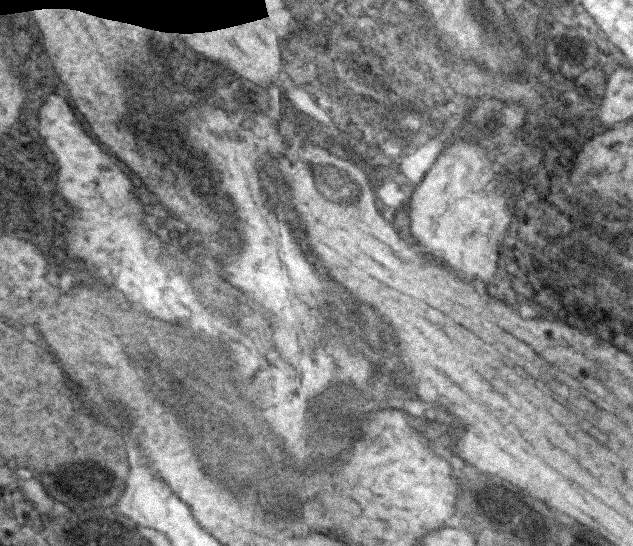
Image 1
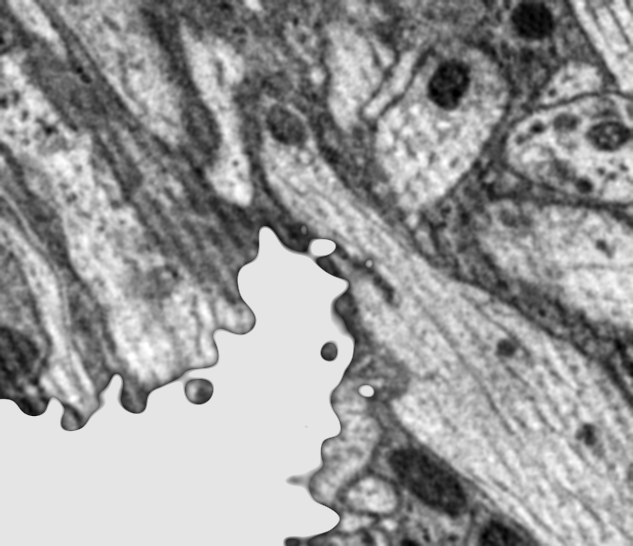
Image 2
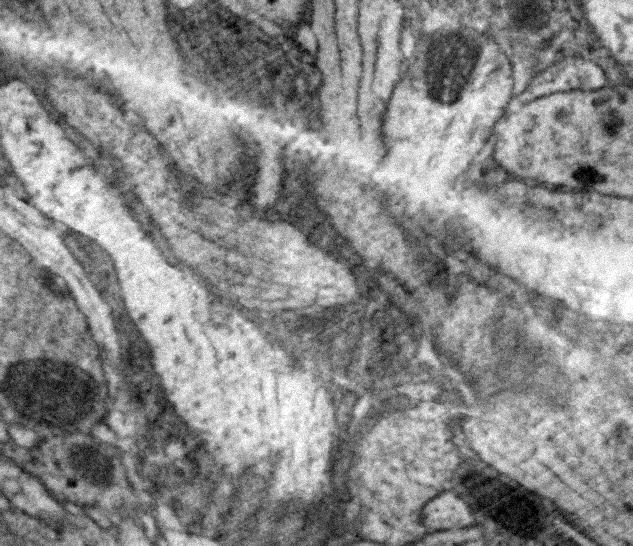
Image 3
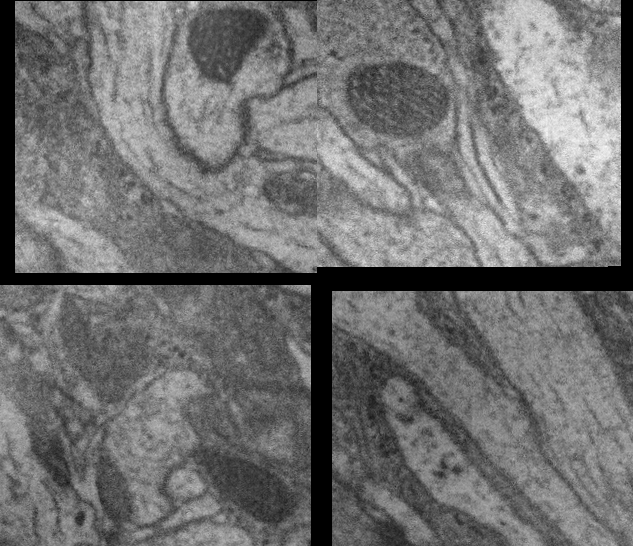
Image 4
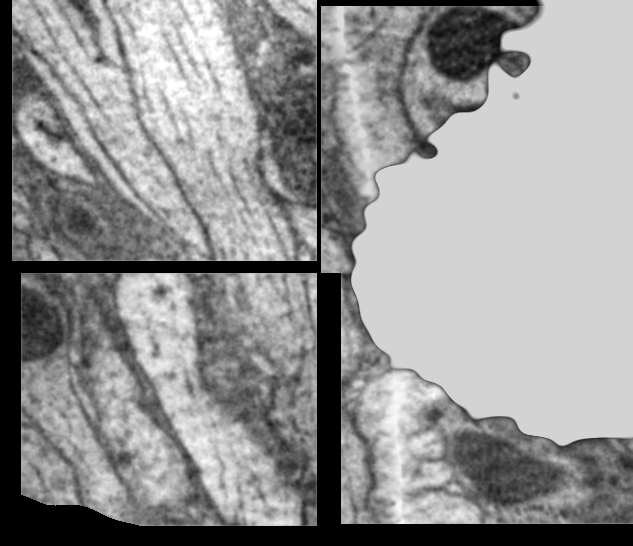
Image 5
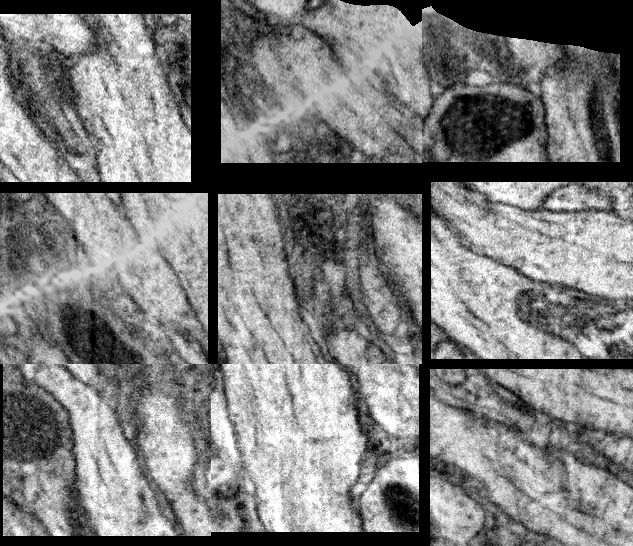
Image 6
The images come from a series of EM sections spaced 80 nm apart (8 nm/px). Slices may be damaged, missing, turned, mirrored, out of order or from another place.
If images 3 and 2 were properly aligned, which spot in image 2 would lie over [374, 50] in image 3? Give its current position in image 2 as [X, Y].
[376, 51]

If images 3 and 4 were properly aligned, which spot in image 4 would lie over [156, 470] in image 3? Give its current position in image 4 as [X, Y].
[509, 170]

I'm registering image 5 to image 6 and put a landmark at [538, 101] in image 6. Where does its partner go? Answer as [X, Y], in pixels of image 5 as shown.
[524, 11]

